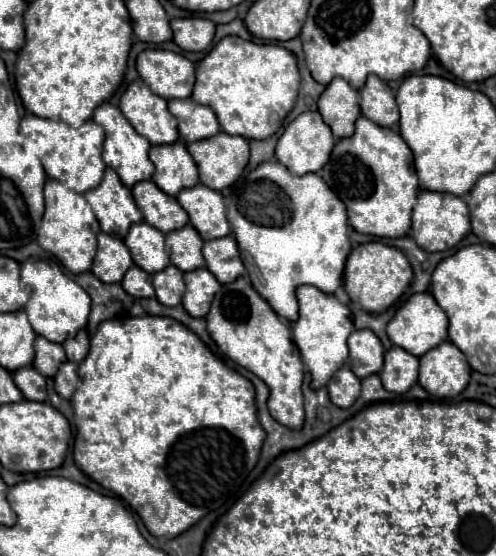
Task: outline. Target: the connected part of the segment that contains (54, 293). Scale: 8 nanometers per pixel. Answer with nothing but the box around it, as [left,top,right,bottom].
[20,259,90,343]

